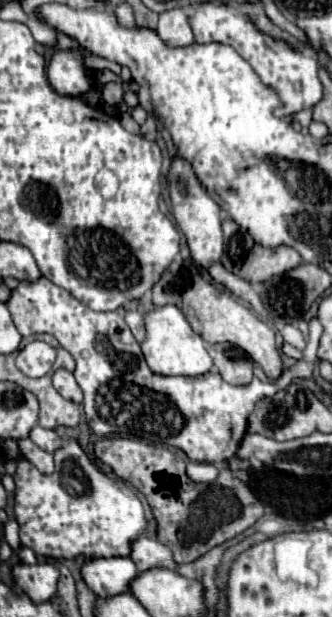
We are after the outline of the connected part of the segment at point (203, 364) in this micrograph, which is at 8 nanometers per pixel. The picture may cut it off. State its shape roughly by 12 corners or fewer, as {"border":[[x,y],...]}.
{"border":[[182,310],[146,312],[152,372],[200,376],[214,364]]}

